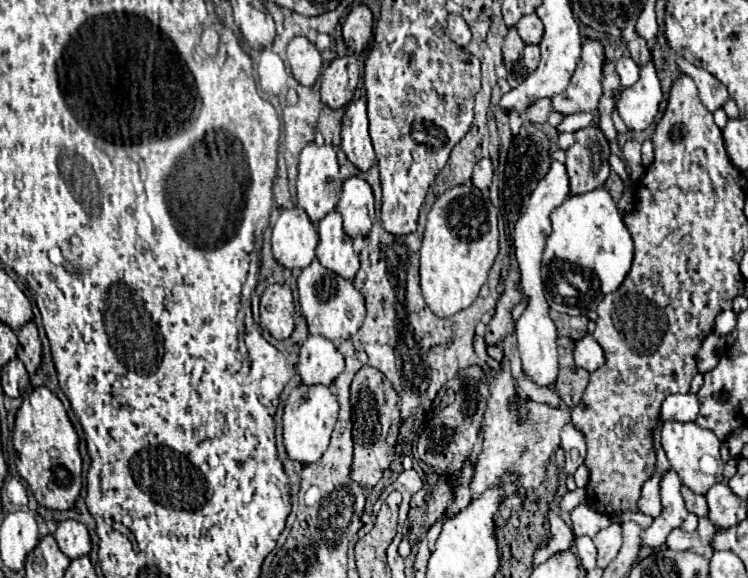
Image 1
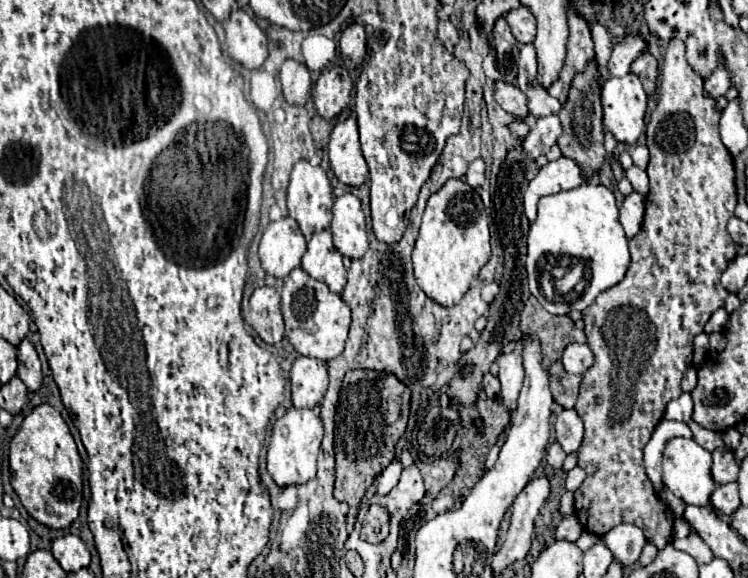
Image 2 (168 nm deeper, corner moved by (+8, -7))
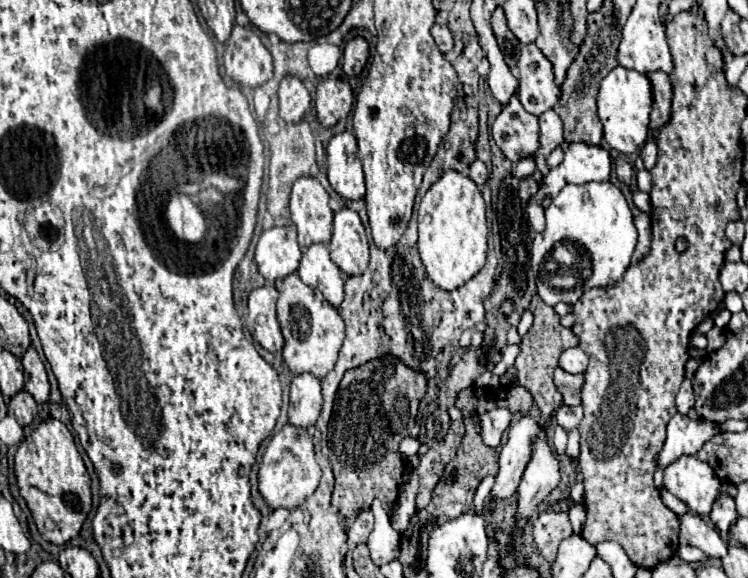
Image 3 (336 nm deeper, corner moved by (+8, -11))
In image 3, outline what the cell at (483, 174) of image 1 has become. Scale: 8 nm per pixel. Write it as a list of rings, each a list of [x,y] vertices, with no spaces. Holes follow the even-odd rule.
[[[476,160],[476,162],[470,166],[470,178],[472,178],[478,186],[482,186],[482,184],[486,182],[486,178],[488,178],[488,170],[486,170],[484,162]]]

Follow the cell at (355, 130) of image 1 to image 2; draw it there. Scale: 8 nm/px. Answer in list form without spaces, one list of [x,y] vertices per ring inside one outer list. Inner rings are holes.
[[[350,116],[338,122],[330,134],[328,144],[330,166],[336,178],[348,186],[362,186],[368,178],[368,166],[358,142],[358,126]]]

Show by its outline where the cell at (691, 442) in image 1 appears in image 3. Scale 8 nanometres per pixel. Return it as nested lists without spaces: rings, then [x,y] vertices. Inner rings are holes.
[[[680,456],[676,462],[672,462],[664,470],[664,486],[676,498],[680,498],[698,516],[708,516],[710,508],[712,508],[712,502],[720,494],[720,480],[718,480],[718,476],[714,474],[714,470],[706,462],[698,460],[696,456]]]

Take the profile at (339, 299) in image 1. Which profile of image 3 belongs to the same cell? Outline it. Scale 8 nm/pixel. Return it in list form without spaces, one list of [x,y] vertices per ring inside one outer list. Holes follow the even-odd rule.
[[[290,274],[278,282],[278,320],[284,336],[284,362],[292,374],[310,372],[316,378],[324,378],[336,364],[338,350],[344,340],[344,322],[334,306],[330,306],[324,296],[306,286],[298,274]]]

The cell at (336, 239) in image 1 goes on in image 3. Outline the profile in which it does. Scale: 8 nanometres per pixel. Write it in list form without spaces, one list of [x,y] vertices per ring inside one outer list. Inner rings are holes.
[[[312,244],[308,250],[304,250],[298,276],[310,288],[320,290],[334,308],[340,306],[344,298],[344,280],[338,266],[330,260],[330,250],[326,244]]]

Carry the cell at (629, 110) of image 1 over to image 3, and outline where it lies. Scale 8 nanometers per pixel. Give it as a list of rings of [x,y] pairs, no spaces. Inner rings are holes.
[[[618,66],[600,82],[598,116],[604,126],[604,140],[608,142],[610,148],[622,154],[638,152],[648,136],[650,110],[652,110],[652,84],[646,74]]]

